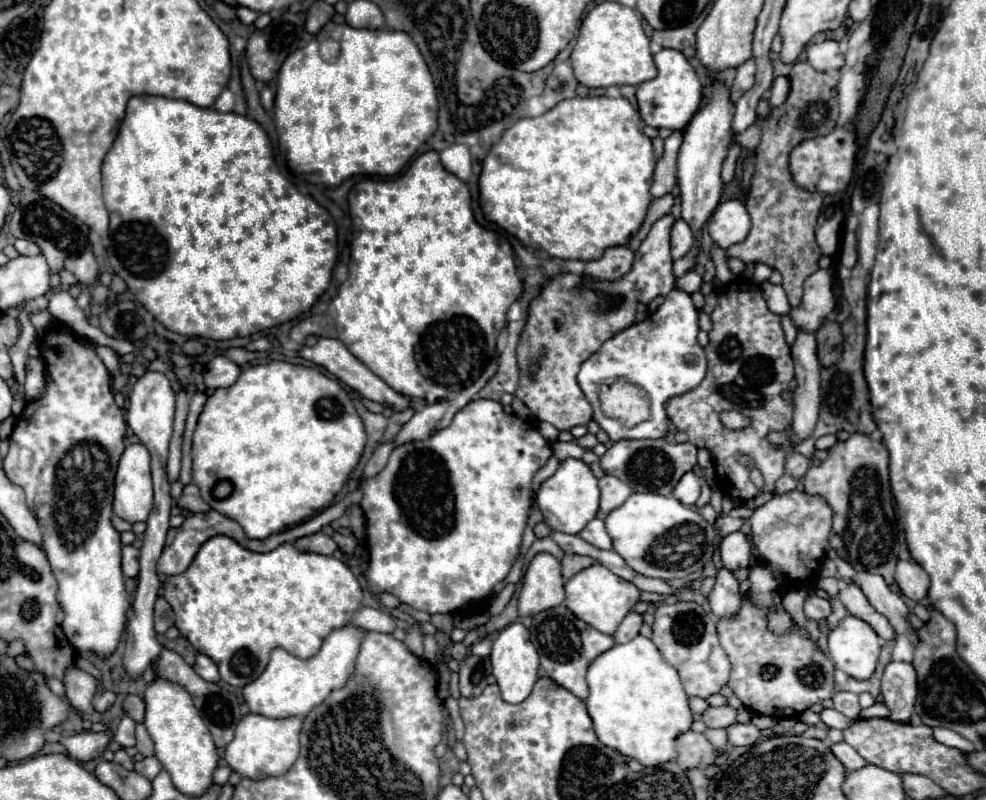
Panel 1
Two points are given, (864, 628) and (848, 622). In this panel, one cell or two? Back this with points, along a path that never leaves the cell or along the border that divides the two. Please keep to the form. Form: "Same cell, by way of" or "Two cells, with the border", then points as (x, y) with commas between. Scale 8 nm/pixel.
Same cell, by way of (856, 625)

